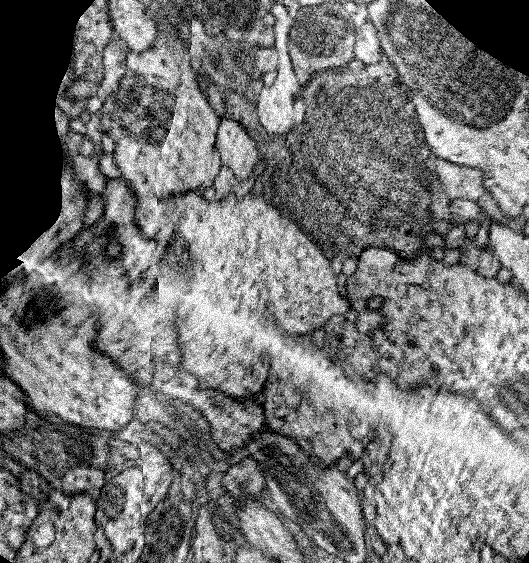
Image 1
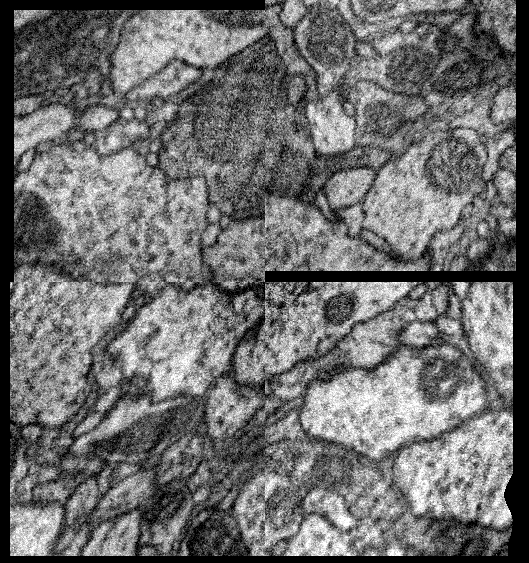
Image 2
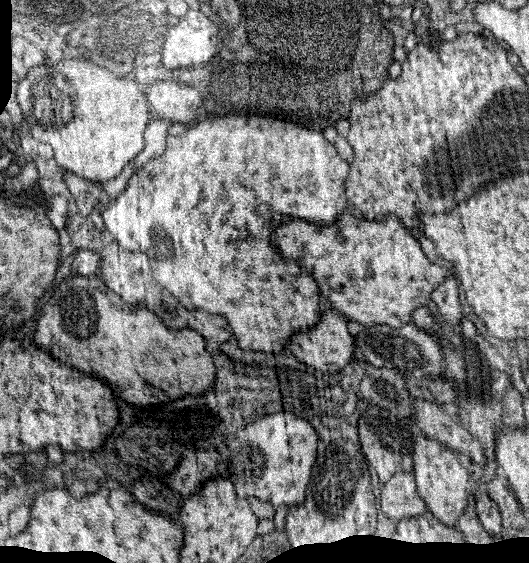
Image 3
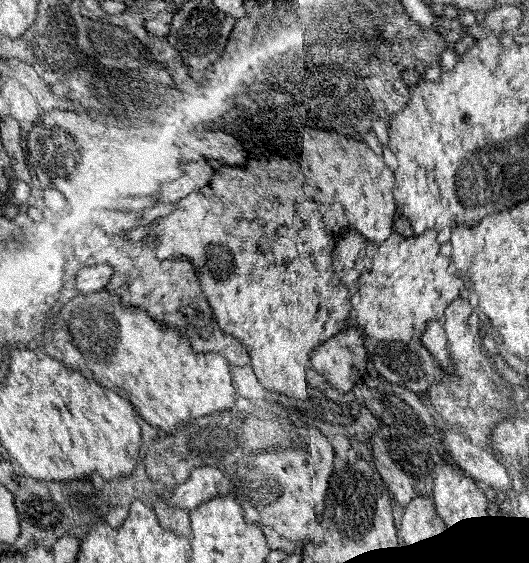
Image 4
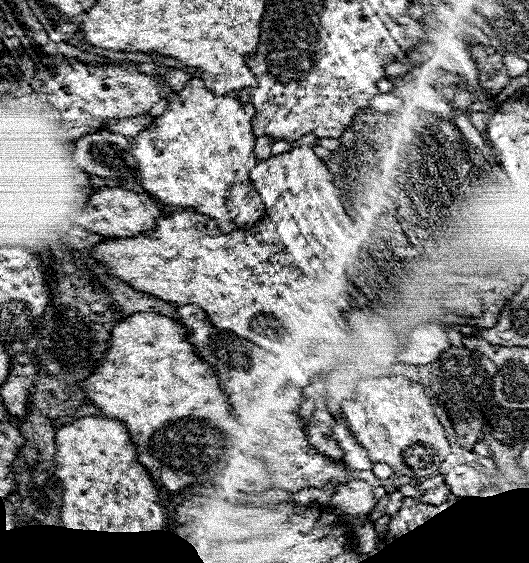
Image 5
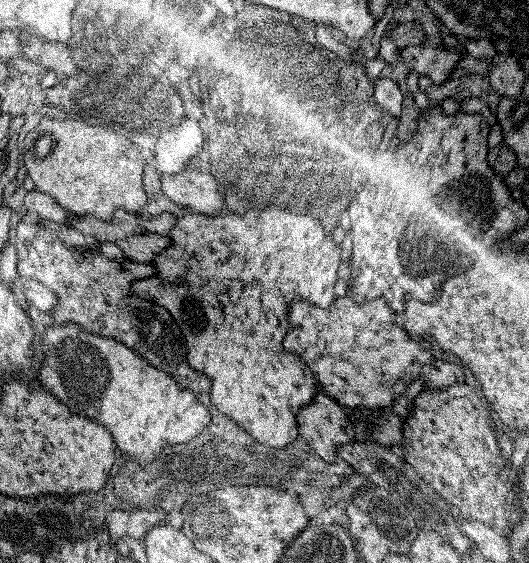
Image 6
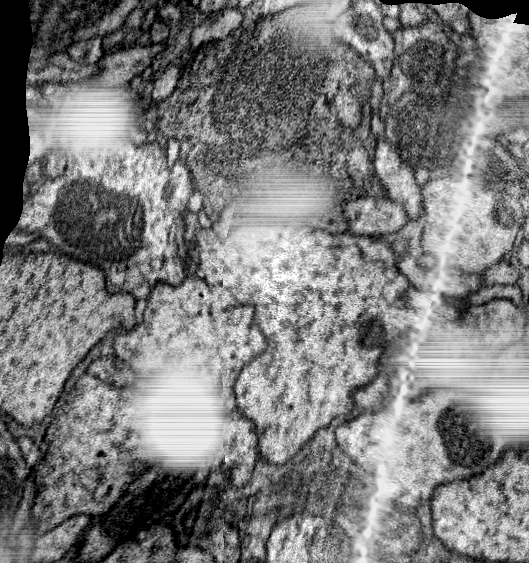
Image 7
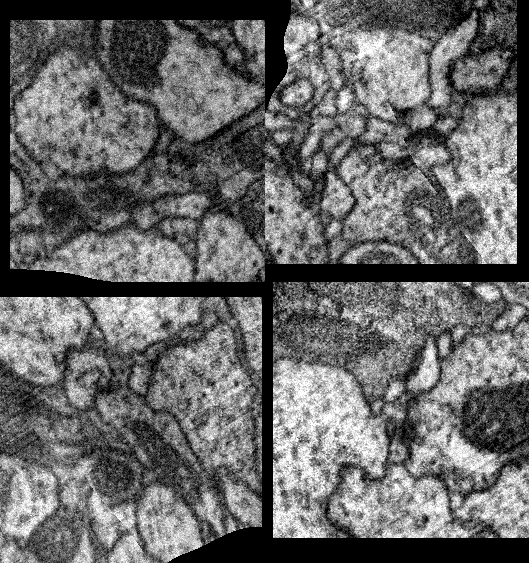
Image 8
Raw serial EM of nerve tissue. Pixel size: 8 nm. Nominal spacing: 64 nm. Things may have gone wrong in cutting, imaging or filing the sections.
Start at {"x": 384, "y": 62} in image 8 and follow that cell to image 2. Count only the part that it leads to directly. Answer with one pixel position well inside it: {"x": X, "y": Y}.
{"x": 426, "y": 188}

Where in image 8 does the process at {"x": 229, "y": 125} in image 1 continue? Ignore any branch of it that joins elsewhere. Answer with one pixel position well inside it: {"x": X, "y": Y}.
{"x": 479, "y": 75}

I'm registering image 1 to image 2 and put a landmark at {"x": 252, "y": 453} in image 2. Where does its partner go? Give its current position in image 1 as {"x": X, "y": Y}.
{"x": 181, "y": 450}

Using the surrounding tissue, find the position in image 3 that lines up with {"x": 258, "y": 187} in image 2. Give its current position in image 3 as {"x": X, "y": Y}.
{"x": 295, "y": 89}

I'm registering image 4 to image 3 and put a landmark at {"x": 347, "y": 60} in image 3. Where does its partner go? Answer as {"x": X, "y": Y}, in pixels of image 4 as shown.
{"x": 367, "y": 52}

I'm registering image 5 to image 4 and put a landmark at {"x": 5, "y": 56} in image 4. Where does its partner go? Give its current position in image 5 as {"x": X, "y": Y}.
{"x": 506, "y": 475}

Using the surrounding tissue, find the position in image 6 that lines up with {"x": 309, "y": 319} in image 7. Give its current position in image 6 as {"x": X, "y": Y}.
{"x": 250, "y": 317}

